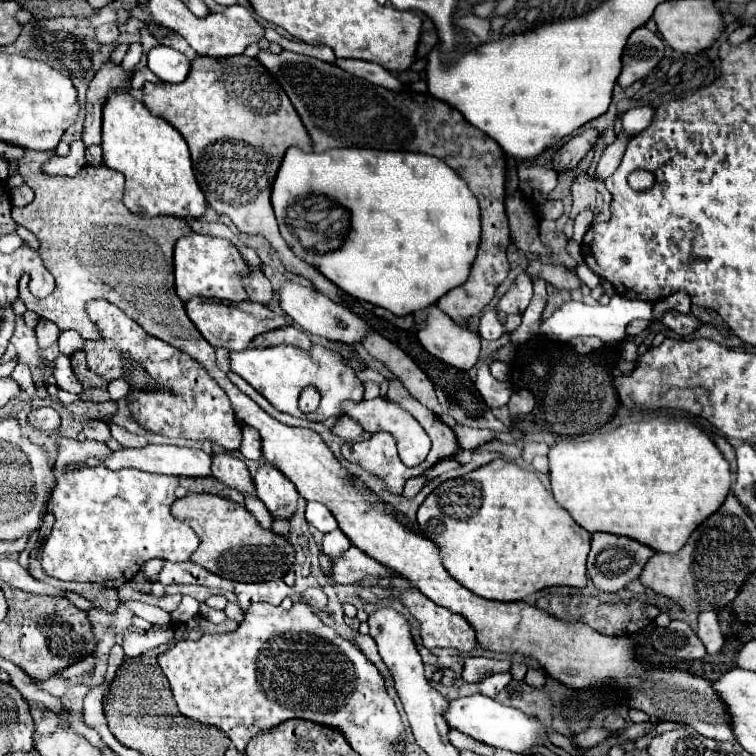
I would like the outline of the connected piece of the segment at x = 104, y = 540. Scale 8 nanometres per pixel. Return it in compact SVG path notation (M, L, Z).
M61 438L59 442L59 456L55 460L55 478L57 484L51 494L49 512L55 514L55 526L41 550L41 566L43 572L57 580L73 580L73 582L99 582L107 584L107 588L119 588L121 584L129 582L147 562L149 558L161 558L169 562L187 562L191 560L191 554L199 548L199 536L191 526L183 524L171 514L171 504L175 498L177 478L165 476L165 474L151 474L137 468L121 468L121 470L109 470L103 466L95 468L75 468L67 470L67 464L71 462L83 462L91 456L107 456L111 452L103 442L95 440L69 440Z

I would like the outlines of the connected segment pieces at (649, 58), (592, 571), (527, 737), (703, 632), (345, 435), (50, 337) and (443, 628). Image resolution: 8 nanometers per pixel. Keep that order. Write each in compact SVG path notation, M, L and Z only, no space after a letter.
M645 26L637 28L629 36L623 52L623 68L617 78L619 86L629 86L645 78L659 64L663 52L665 52L665 44L655 32L647 30Z
M595 532L593 542L591 542L591 552L587 558L587 574L591 576L593 584L601 592L617 592L625 588L633 578L637 578L647 564L647 560L655 554L649 546L627 538L627 536L617 536L617 534L605 534L605 532Z
M473 694L467 698L451 700L445 716L447 716L447 722L451 728L455 728L483 744L503 748L509 752L517 752L517 754L529 754L533 746L543 746L545 740L549 740L549 732L541 720L537 720L535 716L527 716L525 712L521 712L517 708L503 706L483 694Z
M705 610L699 614L699 630L697 636L701 638L701 642L707 648L707 654L719 654L725 638L721 634L719 622L717 622L717 612L715 610Z
M341 416L331 430L337 436L352 442L357 441L357 438L361 438L365 434L365 430L359 424L355 424L353 418L347 418L347 416Z
M39 320L37 328L35 328L39 348L47 348L47 346L55 344L57 338L59 338L59 332L61 332L61 330L59 330L55 324L51 324L49 320Z
M417 590L403 592L399 598L419 620L423 644L427 648L449 648L461 654L469 654L475 650L475 632L463 616L437 606Z

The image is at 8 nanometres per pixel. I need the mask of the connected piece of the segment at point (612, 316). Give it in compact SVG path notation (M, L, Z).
M615 293L608 305L589 306L583 302L565 302L559 310L555 310L539 328L539 334L547 336L553 342L571 342L579 336L597 336L603 342L615 342L625 338L625 328L633 320L649 320L653 318L653 304L643 300L631 300Z

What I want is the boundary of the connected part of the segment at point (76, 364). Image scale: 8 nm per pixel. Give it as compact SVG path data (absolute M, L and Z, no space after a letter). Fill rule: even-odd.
M79 350L79 352L75 352L71 356L71 366L73 366L75 376L83 384L83 388L89 392L89 400L93 400L93 402L107 402L107 400L111 400L111 396L107 392L107 380L103 380L99 374L95 374L87 366L87 356L85 356L83 350Z

